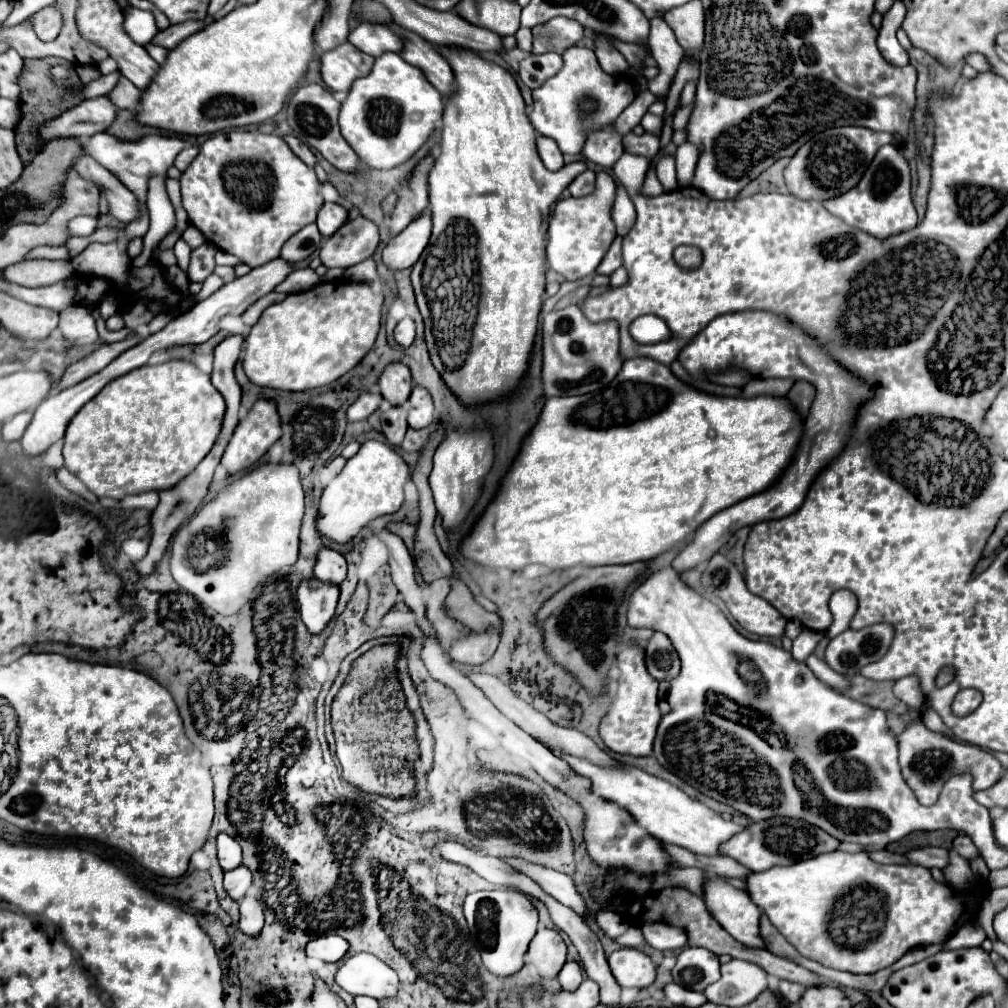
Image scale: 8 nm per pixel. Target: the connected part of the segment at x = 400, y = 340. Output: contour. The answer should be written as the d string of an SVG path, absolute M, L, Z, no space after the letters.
M404 318L396 324L394 340L396 340L396 344L400 344L404 348L414 342L414 320L412 318Z

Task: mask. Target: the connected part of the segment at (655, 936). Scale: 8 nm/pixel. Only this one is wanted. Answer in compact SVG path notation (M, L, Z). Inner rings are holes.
M650 922L642 926L646 942L656 950L680 950L686 946L686 934L674 926L662 922Z

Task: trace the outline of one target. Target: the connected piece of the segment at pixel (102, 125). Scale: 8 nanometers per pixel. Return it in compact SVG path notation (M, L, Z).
M108 96L84 100L82 104L66 110L56 120L40 126L42 138L48 142L58 136L92 136L104 132L116 118L116 106Z

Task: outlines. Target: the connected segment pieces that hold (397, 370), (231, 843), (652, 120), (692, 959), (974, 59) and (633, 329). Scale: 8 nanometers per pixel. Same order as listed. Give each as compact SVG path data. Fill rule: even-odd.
M394 362L390 366L386 366L386 370L380 376L380 394L392 404L392 406L402 406L408 402L414 382L412 382L412 374L410 368L402 362Z
M220 832L216 838L216 846L218 846L218 860L224 870L232 870L240 866L242 850L240 850L240 844L232 836L228 836L226 832Z
M646 112L640 124L644 126L644 130L646 130L646 132L658 132L658 130L662 128L662 118L660 118L660 116L656 116L656 114Z
M684 948L678 956L678 962L672 970L674 982L688 988L702 992L706 986L720 978L720 962L718 956L706 948Z
M968 54L966 64L970 64L976 72L988 72L990 70L990 64L986 62L986 58L982 54Z
M651 314L634 320L630 326L630 334L636 342L642 342L642 344L654 344L654 342L662 342L670 338L670 330L666 322Z

